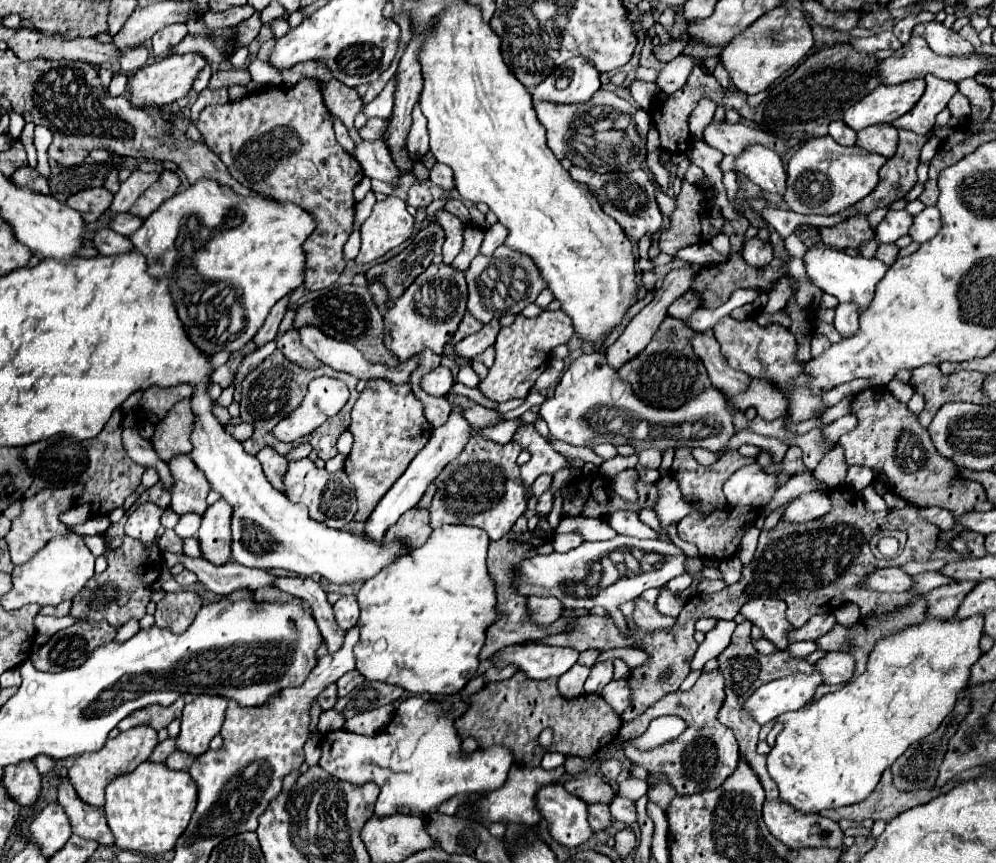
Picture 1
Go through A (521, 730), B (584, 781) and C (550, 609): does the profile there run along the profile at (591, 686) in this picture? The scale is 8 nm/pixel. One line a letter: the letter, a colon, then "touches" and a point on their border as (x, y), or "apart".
A: touches (592, 693)
B: apart
C: apart

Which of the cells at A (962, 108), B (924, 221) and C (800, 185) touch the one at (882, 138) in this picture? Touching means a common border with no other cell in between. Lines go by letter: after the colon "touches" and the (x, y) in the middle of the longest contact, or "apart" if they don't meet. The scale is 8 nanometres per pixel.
A: apart
B: apart
C: touches (871, 151)

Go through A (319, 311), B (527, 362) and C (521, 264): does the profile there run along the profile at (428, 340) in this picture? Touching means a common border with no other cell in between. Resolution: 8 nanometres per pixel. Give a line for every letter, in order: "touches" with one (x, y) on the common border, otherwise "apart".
A: touches (386, 344)
B: apart
C: touches (467, 291)

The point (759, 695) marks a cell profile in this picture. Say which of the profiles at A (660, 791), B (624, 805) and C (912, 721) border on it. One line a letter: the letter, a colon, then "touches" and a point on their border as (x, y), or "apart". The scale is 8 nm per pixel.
A: apart
B: apart
C: touches (792, 710)

